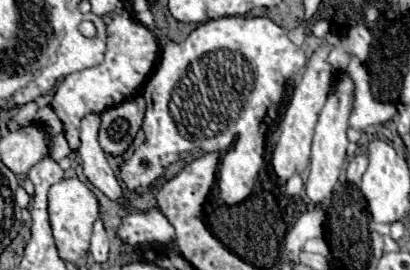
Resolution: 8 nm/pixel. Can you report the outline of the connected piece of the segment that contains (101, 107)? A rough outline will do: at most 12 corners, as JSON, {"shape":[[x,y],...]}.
{"shape":[[132,18],[106,26],[104,60],[68,74],[52,102],[72,150],[88,112],[134,96],[158,56]]}

